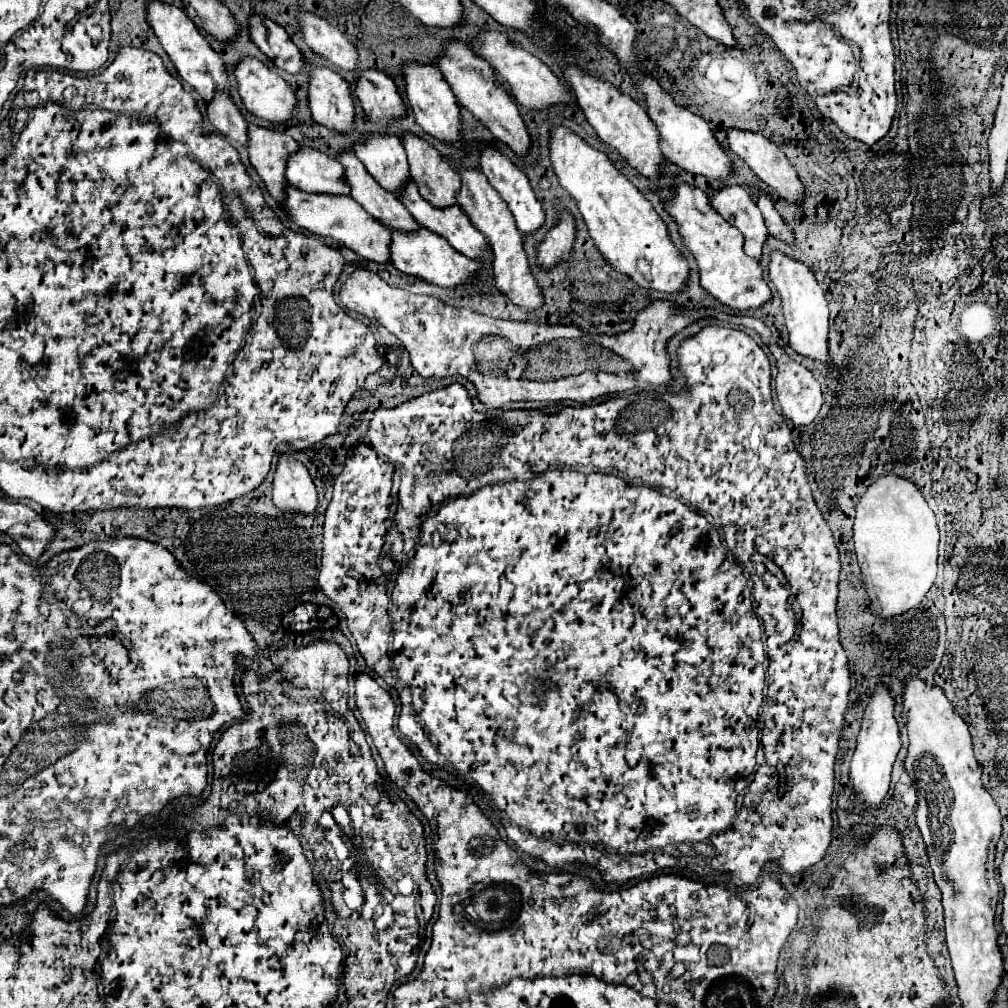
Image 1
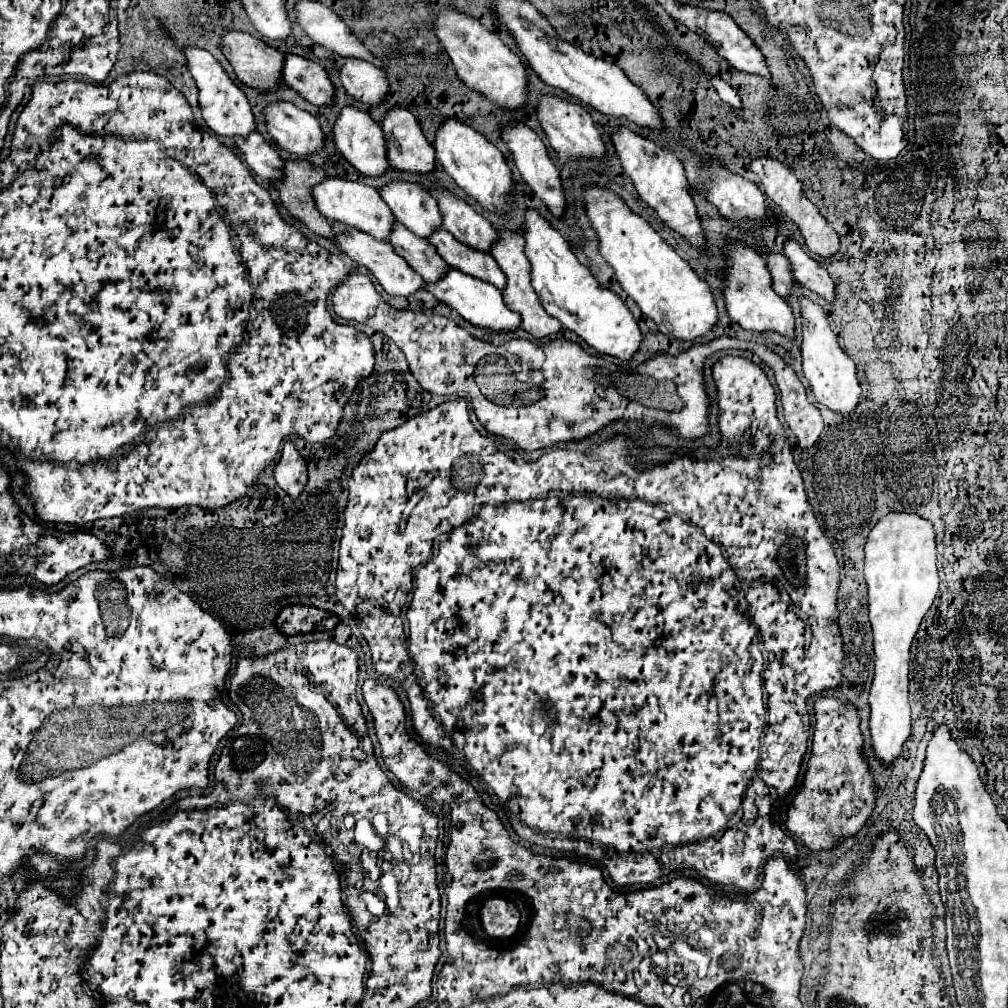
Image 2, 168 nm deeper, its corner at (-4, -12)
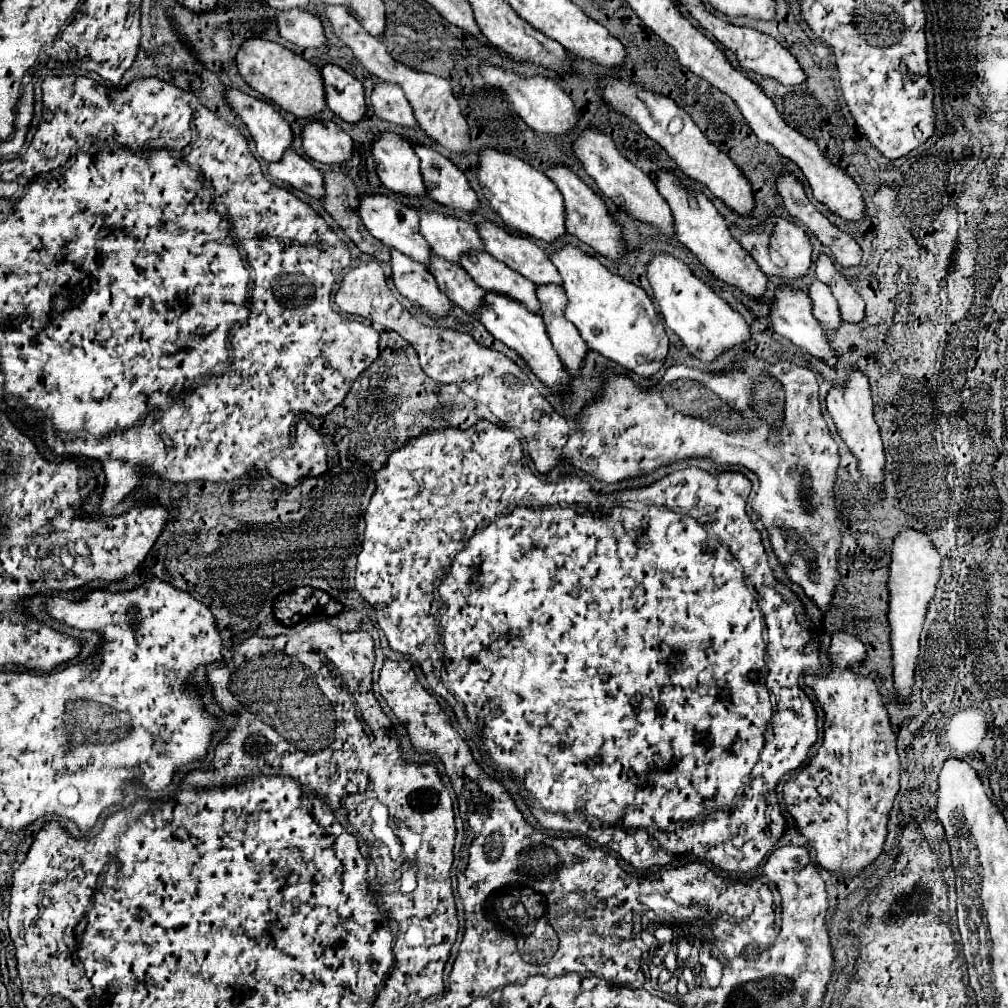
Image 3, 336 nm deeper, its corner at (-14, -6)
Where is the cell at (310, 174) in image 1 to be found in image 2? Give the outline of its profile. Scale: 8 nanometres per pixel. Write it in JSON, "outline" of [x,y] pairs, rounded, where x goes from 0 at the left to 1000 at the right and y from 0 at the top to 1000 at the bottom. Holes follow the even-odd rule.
{"outline":[[[324,176],[320,182],[311,186],[311,193],[313,193],[313,203],[316,211],[322,213],[324,217],[342,221],[346,225],[354,225],[356,229],[362,229],[366,233],[372,233],[372,237],[386,241],[392,215],[386,209],[384,201],[378,197],[378,193],[370,186],[354,182],[354,180],[338,178],[338,176]]]}

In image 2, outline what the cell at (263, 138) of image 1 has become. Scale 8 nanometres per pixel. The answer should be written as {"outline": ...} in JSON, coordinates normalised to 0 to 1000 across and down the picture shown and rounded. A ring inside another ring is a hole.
{"outline":[[[285,160],[283,162],[283,176],[275,180],[275,189],[285,205],[285,209],[303,221],[311,231],[330,237],[328,219],[318,215],[311,201],[311,186],[322,178],[322,170],[318,166],[309,164],[307,160]]]}

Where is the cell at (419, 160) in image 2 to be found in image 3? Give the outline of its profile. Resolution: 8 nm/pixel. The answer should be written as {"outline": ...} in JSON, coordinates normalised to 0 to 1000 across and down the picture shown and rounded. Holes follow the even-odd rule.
{"outline":[[[410,142],[410,150],[418,160],[422,188],[432,199],[457,209],[471,209],[475,205],[471,189],[465,186],[463,176],[449,160],[418,142]]]}

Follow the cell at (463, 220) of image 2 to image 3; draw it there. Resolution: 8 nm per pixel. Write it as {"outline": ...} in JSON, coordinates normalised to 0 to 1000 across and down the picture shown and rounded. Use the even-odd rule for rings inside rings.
{"outline":[[[479,219],[473,223],[473,229],[477,233],[479,245],[483,251],[487,251],[491,257],[499,259],[519,275],[527,277],[533,283],[539,281],[551,281],[557,283],[555,269],[545,259],[545,253],[531,243],[521,233],[505,231],[503,227],[495,225],[493,221]]]}

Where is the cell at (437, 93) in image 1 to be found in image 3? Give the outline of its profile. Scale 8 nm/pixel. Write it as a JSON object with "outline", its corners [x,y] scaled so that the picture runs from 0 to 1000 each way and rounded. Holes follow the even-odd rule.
{"outline":[[[481,146],[479,150],[475,150],[475,164],[471,166],[471,174],[487,207],[497,213],[503,225],[515,231],[529,233],[537,239],[549,239],[551,235],[561,231],[561,209],[557,191],[537,170],[529,168],[523,160],[503,150]]]}

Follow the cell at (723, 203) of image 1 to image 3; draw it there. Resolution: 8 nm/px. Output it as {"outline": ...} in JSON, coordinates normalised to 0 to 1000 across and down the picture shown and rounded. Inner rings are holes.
{"outline":[[[807,279],[803,283],[801,293],[807,303],[807,313],[813,316],[813,320],[818,322],[820,326],[828,326],[834,320],[834,313],[820,283],[816,283],[814,279]]]}

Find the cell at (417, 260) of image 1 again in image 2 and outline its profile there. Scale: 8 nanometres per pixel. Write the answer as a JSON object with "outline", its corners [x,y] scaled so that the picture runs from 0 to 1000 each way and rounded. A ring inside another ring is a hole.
{"outline":[[[445,267],[439,277],[436,277],[434,281],[422,283],[422,287],[428,289],[441,303],[451,307],[463,320],[467,320],[471,324],[479,324],[479,326],[485,326],[489,330],[513,328],[517,324],[517,313],[513,313],[511,309],[507,309],[501,303],[499,291],[493,285],[489,285],[487,281],[477,281],[477,277],[465,275],[453,267]]]}

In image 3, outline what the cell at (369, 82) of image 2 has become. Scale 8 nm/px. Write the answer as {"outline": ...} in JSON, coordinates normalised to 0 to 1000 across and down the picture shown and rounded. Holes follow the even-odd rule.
{"outline":[[[374,78],[366,98],[368,98],[372,114],[376,118],[396,122],[396,124],[404,124],[404,126],[414,124],[414,120],[410,116],[410,110],[408,110],[408,104],[406,104],[398,84]]]}

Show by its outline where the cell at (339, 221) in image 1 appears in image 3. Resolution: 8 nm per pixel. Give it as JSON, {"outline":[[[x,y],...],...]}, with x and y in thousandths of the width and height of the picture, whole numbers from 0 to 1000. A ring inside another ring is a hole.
{"outline":[[[388,247],[386,263],[390,269],[390,281],[400,295],[418,303],[430,316],[443,313],[447,299],[436,289],[432,275],[420,261],[414,261],[394,247]]]}

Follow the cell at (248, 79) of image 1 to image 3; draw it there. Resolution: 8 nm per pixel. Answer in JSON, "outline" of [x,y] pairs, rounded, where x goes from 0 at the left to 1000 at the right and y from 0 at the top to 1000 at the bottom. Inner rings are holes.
{"outline":[[[307,120],[299,128],[299,140],[305,156],[332,164],[348,156],[348,136],[330,120]]]}

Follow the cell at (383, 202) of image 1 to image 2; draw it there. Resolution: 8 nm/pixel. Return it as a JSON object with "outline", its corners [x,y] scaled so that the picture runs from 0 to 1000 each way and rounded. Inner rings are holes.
{"outline":[[[396,221],[390,225],[388,243],[424,281],[434,281],[432,277],[439,277],[445,269],[445,263],[438,257],[428,241],[412,235]]]}

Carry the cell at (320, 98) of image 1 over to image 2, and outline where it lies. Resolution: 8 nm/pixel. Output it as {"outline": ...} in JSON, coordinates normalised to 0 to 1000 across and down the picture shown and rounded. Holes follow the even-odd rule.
{"outline":[[[340,106],[338,114],[332,120],[330,126],[330,138],[334,148],[340,152],[340,156],[360,174],[364,176],[376,176],[386,170],[386,160],[384,160],[384,146],[382,146],[382,136],[378,126],[360,110],[352,106]]]}

